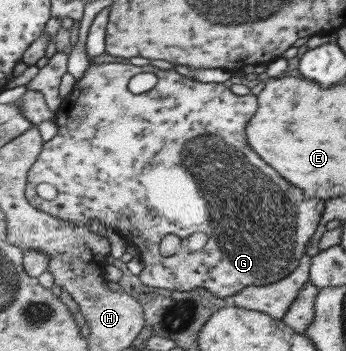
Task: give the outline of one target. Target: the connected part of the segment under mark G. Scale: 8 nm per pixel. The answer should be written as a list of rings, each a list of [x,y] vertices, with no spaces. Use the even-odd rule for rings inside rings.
[[[93,62],[89,65],[88,71],[84,73],[84,77],[80,77],[74,85],[73,91],[70,91],[66,100],[63,101],[61,107],[56,112],[55,122],[58,128],[57,134],[44,143],[44,149],[40,153],[39,160],[32,165],[30,173],[28,173],[27,193],[28,200],[32,204],[38,206],[40,210],[54,217],[66,219],[66,221],[76,222],[81,226],[89,226],[90,219],[96,218],[104,226],[112,227],[125,240],[132,240],[138,248],[140,248],[139,259],[144,264],[144,268],[139,273],[140,283],[148,287],[162,288],[168,290],[176,290],[180,292],[192,291],[198,288],[205,288],[210,291],[216,298],[224,298],[228,300],[230,295],[234,295],[236,291],[248,287],[248,285],[268,285],[275,281],[280,281],[282,277],[286,277],[299,263],[299,259],[303,256],[305,248],[314,242],[317,234],[322,226],[321,217],[324,209],[324,201],[318,197],[307,197],[300,193],[300,189],[296,189],[294,185],[288,185],[274,169],[270,169],[248,145],[246,145],[246,122],[250,119],[250,115],[256,112],[256,99],[254,94],[233,95],[222,83],[202,83],[190,76],[180,75],[180,73],[171,69],[159,69],[150,64],[136,66],[132,63],[102,63]],[[138,73],[154,73],[157,78],[156,84],[152,89],[139,94],[134,94],[128,89],[128,83],[132,81],[134,75]],[[184,157],[188,159],[196,159],[194,163],[184,163]],[[49,183],[57,190],[57,196],[52,200],[42,199],[38,195],[38,185]],[[194,232],[202,232],[206,234],[206,243],[204,247],[196,252],[196,261],[184,263],[184,265],[170,265],[168,267],[158,267],[158,259],[162,259],[159,253],[158,243],[164,235],[172,233],[180,239],[184,239]]]

